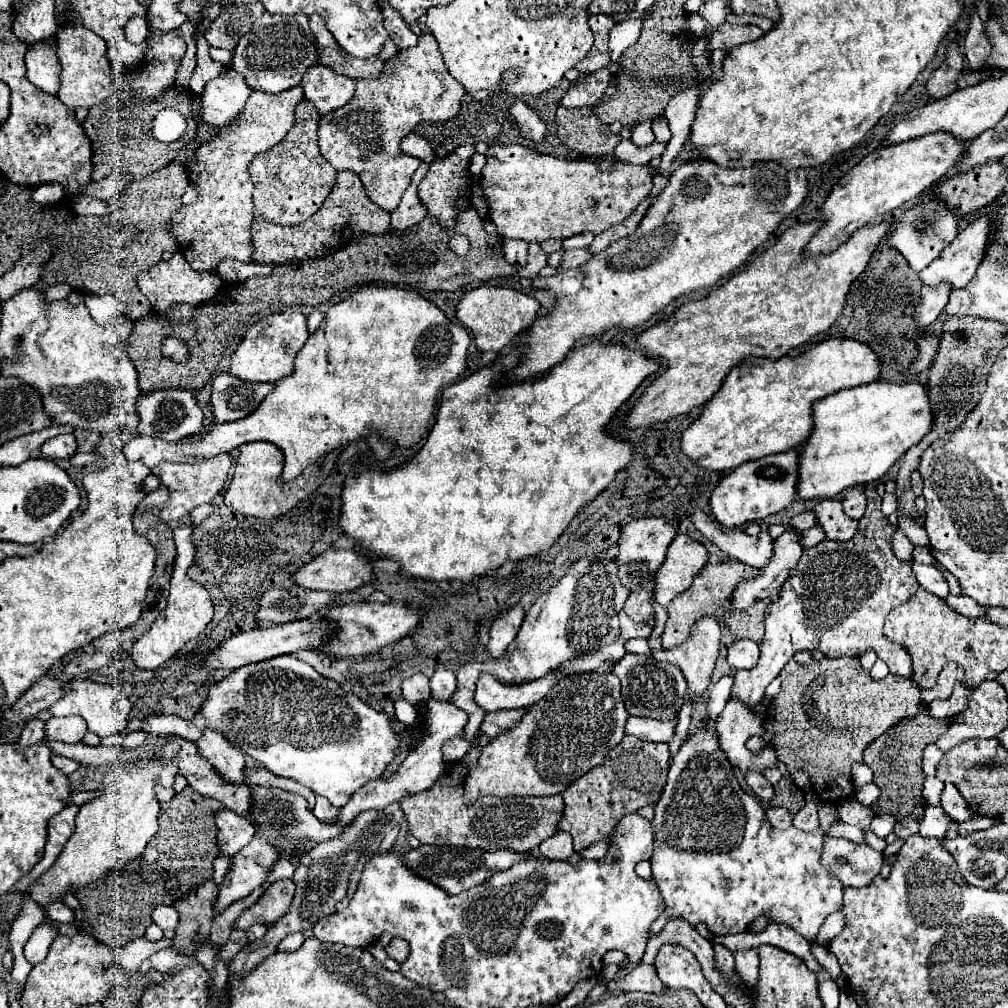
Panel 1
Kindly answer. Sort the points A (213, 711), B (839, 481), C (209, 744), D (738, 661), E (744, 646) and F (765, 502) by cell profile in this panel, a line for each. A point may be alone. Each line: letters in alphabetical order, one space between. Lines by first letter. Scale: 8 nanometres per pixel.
A
B
C
D E
F

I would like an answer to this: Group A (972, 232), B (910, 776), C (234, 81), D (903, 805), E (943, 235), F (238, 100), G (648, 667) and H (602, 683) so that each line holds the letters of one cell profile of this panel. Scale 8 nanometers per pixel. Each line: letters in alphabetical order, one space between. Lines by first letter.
A
B D
C F
E
G
H

